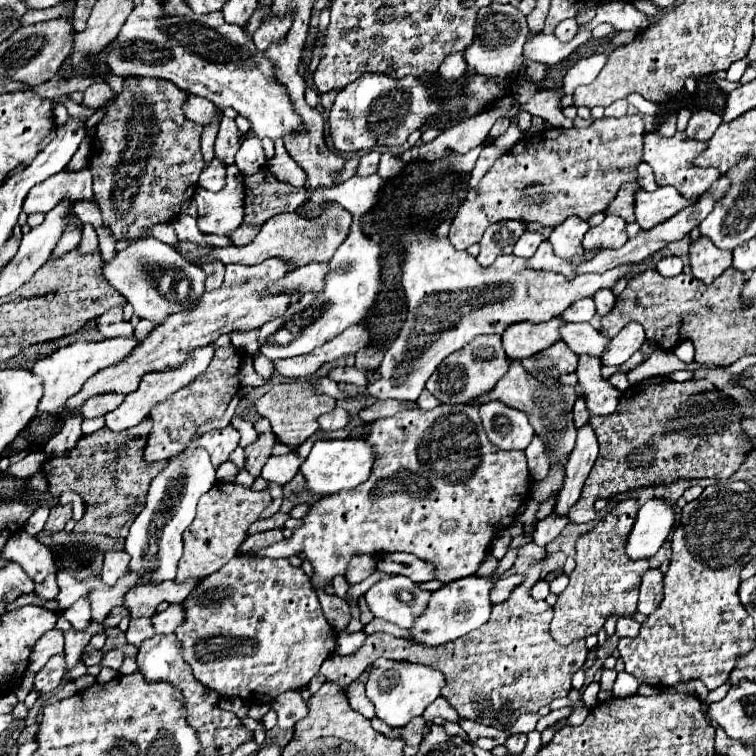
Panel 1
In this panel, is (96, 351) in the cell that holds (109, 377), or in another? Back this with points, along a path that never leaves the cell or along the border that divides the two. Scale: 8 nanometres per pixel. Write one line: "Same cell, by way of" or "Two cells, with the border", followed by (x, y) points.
Two cells, with the border (83, 387), (96, 372), (102, 371), (112, 364), (121, 363), (129, 355)

